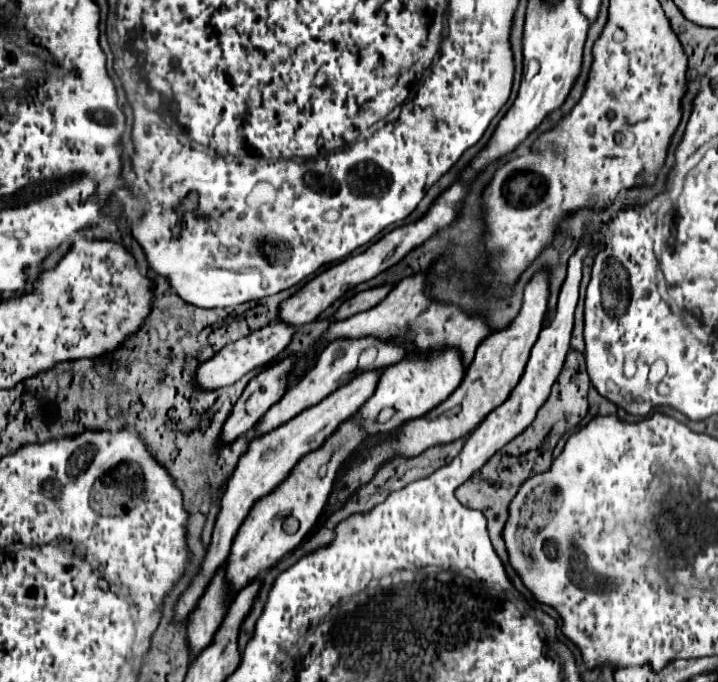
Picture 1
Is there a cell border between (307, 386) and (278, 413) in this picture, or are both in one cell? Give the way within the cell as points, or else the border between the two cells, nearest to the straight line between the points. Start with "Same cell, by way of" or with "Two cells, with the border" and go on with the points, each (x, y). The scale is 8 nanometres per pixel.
Same cell, by way of (295, 403)

